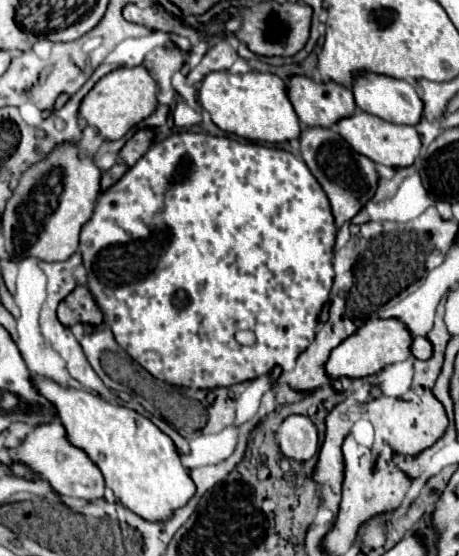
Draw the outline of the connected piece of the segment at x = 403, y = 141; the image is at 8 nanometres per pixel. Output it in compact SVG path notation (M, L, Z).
M356 110L354 116L350 118L344 118L336 124L336 128L340 130L342 138L358 152L358 154L364 154L368 156L372 162L376 164L384 164L384 166L390 166L390 168L406 168L406 166L412 166L414 160L418 158L420 154L420 148L422 148L422 142L420 142L420 134L414 126L398 126L398 124L392 124L392 122L386 122L378 116L372 116L372 114L366 114L362 110Z

